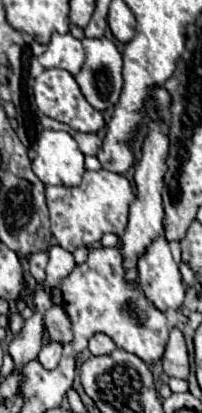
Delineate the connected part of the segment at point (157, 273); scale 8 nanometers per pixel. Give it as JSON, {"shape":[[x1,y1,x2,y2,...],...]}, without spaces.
{"shape":[[165,235,153,239,137,259,139,287,145,297,161,311,179,309,185,297,185,285,177,263,169,251,169,241]]}

